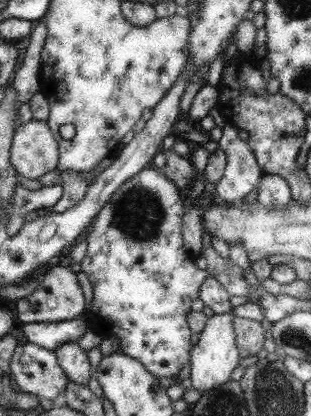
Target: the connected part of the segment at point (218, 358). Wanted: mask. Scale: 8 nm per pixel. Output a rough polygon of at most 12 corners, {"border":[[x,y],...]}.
{"border":[[232,309],[205,321],[192,346],[191,385],[202,393],[237,366]]}

